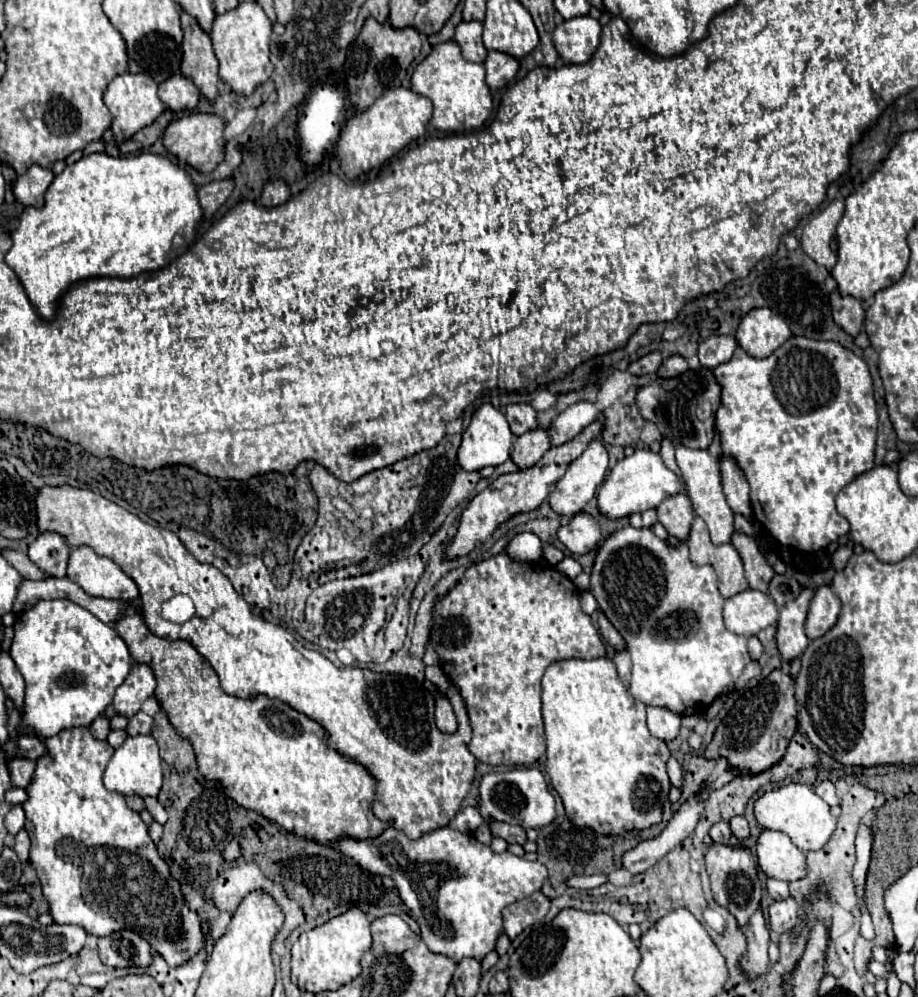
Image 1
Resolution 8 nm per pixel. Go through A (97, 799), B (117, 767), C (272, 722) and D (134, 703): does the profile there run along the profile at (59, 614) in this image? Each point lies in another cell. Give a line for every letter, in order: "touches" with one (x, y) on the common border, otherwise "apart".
A: touches (64, 729)
B: apart
C: touches (125, 643)
D: touches (122, 683)

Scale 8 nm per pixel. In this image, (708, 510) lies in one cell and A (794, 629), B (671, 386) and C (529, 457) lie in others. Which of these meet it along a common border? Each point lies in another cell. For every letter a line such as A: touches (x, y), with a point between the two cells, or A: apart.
A: apart
B: touches (690, 447)
C: apart

